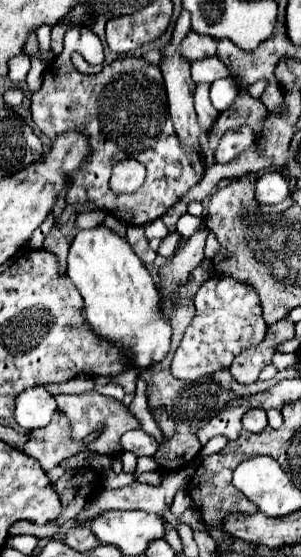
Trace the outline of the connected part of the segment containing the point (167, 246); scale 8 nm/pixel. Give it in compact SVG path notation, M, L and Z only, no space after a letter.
M170 233L162 243L160 243L160 247L158 247L158 255L162 255L162 257L172 257L174 255L174 251L176 251L176 247L178 247L178 243L180 243L180 235L178 233Z

